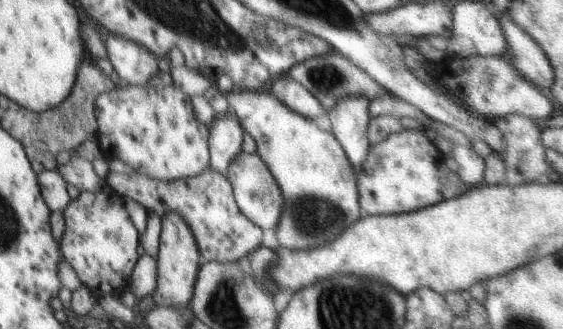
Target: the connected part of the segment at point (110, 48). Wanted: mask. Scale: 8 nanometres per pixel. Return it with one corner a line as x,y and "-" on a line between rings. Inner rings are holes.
103,34
103,43
107,59
119,79
125,80
127,85
142,86
157,71
157,61
153,55
133,40

